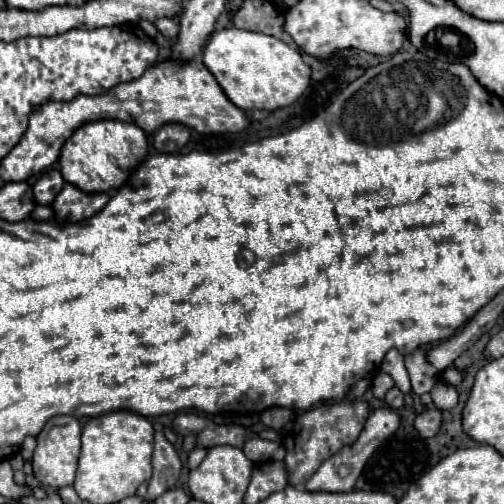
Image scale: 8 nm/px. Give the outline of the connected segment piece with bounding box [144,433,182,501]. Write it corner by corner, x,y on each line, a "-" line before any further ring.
162,433
154,435
152,467
154,467
154,475
148,483
148,495
144,497
146,501
154,501
158,495
172,489
182,471
182,461
180,461
174,445
170,445

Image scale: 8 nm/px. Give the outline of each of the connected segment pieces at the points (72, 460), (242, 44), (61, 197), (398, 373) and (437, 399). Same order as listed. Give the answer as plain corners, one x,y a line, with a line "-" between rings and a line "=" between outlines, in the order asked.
58,415
52,417
44,429
40,431
40,435
36,437
38,447
34,451
34,477
44,483
50,485
54,489
66,487
74,483
74,475
76,475
76,463
78,463
78,455
80,455
80,423
78,419
70,417
70,415
=
236,27
214,31
204,47
202,61
216,77
226,97
244,111
274,111
278,107
290,105
304,93
310,83
310,67
304,63
302,53
296,47
286,45
282,39
=
66,183
64,189
54,199
52,207
58,223
68,219
68,223
90,219
96,211
100,211
110,199
110,193
84,193
76,185
=
390,349
382,361
382,371
388,373
396,387
400,391
404,391
404,394
410,393
410,379
408,379
408,371
404,367
404,357
396,351
396,349
=
438,380
430,392
433,404
440,410
450,410
459,399
458,392
449,384

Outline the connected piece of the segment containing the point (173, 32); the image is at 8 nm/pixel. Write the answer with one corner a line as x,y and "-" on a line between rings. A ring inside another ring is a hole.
162,17
162,19
156,19
154,21
154,25
156,25
156,29
164,35
164,37
168,37
168,39
174,39
176,35
178,35
178,17
172,17
172,19
166,19
166,17

